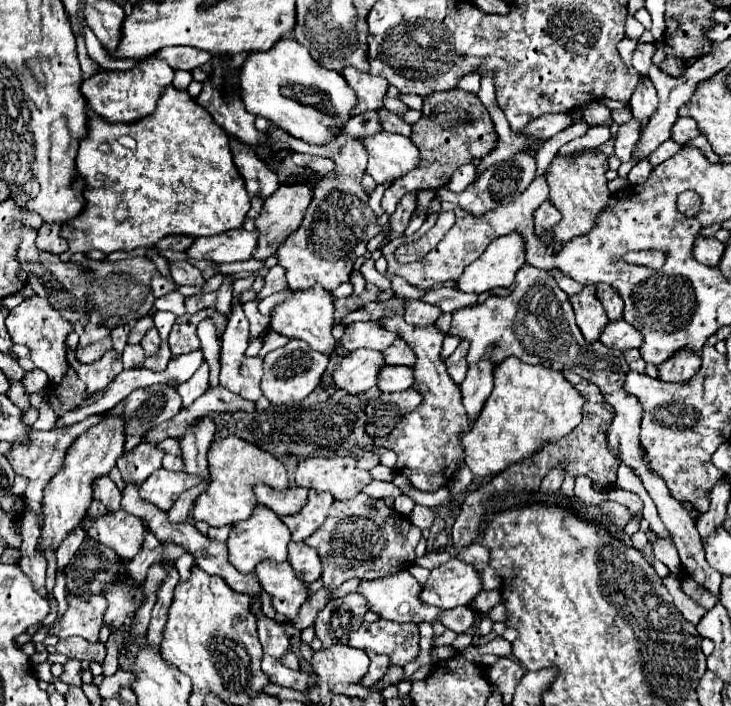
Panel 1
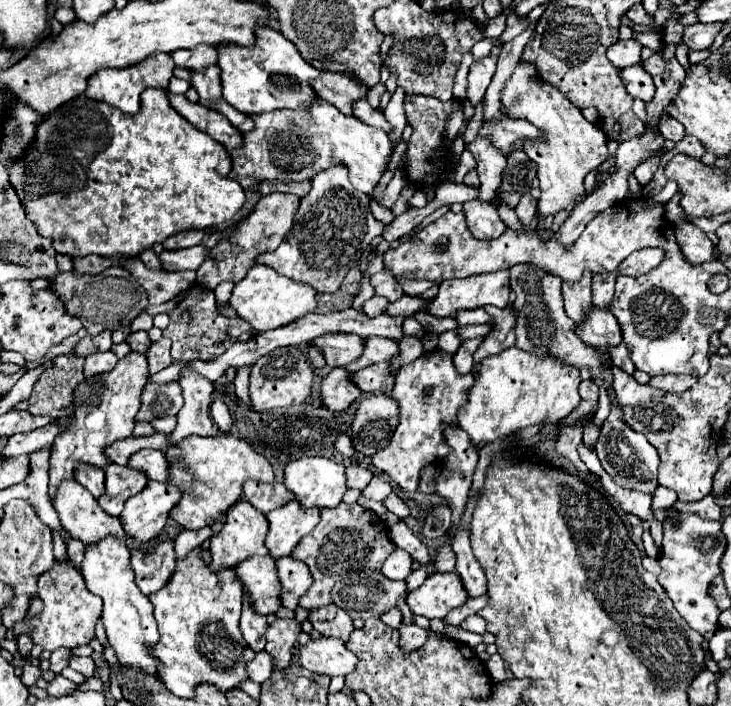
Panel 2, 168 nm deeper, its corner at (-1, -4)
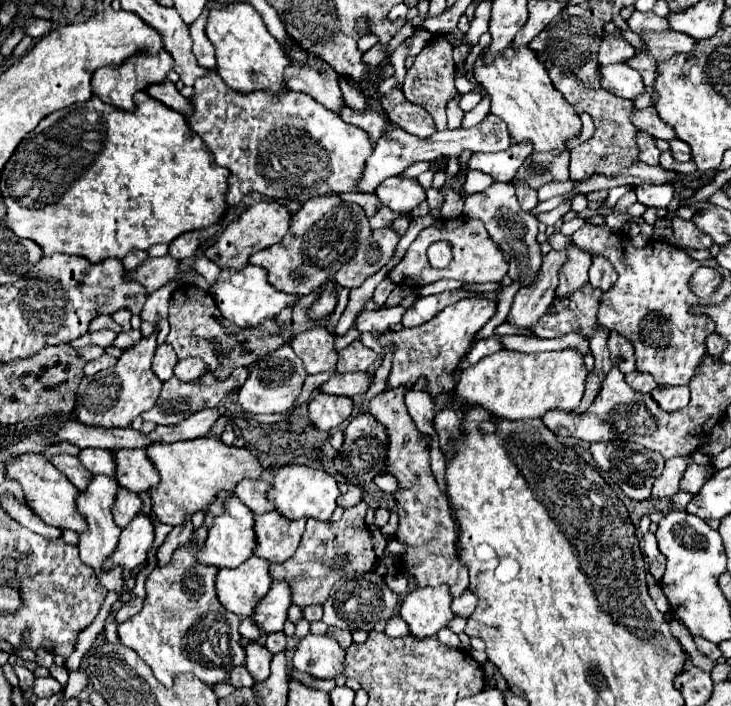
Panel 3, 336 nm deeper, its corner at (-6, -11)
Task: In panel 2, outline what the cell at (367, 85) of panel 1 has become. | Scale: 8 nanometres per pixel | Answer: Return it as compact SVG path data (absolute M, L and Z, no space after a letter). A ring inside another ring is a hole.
M321 73L315 81L311 81L311 85L315 85L315 95L331 105L335 105L343 115L351 115L353 109L353 101L367 97L367 87L347 79L341 73Z

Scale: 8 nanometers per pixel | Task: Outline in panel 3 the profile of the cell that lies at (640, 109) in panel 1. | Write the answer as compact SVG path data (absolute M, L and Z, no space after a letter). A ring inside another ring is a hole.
M610 64L602 66L602 76L604 76L604 88L610 92L616 92L620 98L634 100L636 96L646 92L646 86L640 78L640 74L634 68L628 68L628 64Z

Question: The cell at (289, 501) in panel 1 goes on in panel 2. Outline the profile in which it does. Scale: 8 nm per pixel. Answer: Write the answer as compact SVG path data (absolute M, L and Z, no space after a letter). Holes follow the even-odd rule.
M245 481L243 483L243 497L261 513L269 513L289 501L295 499L293 493L285 489L283 483L259 483L259 481Z

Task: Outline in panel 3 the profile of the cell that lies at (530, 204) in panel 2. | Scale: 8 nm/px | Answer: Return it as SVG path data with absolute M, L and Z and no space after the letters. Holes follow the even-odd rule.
M518 182L518 184L516 184L516 196L518 196L518 202L520 202L520 206L522 206L524 212L532 212L534 206L538 204L536 190L528 188L524 182Z

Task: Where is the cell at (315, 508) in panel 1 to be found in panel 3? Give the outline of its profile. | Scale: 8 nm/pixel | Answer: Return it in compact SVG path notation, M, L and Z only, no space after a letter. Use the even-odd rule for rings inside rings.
M268 512L256 518L256 556L268 560L270 564L284 562L292 552L296 552L300 538L306 528L306 518L288 520L286 516Z

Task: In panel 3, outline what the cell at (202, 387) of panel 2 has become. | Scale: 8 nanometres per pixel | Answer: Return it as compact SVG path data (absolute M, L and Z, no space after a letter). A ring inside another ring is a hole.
M190 358L190 360L180 360L176 364L176 378L182 382L194 382L200 380L206 374L206 364L200 358Z

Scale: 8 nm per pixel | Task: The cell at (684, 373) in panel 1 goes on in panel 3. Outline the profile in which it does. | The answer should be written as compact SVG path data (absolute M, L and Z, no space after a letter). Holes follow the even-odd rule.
M656 386L650 394L668 412L684 408L690 400L690 388L688 386Z

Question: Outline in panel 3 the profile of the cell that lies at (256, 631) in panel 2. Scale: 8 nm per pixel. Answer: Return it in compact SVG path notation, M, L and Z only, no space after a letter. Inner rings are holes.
M248 642L248 646L246 646L246 668L248 668L248 672L252 672L252 676L256 676L256 682L268 678L270 660L272 660L272 654L268 652L266 646L262 646L258 642Z

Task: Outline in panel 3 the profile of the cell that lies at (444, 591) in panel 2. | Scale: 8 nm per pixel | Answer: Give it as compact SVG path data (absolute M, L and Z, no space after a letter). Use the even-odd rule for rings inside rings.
M446 584L416 588L402 600L400 616L410 626L412 636L426 638L436 634L454 618L450 588Z

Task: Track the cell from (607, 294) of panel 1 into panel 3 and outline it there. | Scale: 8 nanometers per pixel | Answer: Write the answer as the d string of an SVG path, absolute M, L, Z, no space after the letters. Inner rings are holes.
M596 256L592 262L592 268L590 268L592 288L596 288L600 292L608 292L616 280L618 280L618 276L616 276L616 270L612 268L612 264L608 264L608 260Z

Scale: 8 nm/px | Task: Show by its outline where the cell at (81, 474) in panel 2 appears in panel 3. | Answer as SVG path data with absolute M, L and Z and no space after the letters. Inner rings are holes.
M60 454L60 456L54 456L54 458L52 458L52 464L54 464L62 474L66 474L66 478L68 478L80 492L84 492L84 490L88 488L88 482L92 480L92 472L88 472L88 470L80 464L78 456Z

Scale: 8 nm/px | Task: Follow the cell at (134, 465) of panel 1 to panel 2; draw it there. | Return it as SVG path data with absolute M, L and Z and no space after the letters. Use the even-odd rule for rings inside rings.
M109 465L105 473L107 473L105 475L105 497L99 497L97 501L107 514L118 517L123 511L127 497L137 495L147 485L147 477L145 473L137 469L121 467L121 465Z

